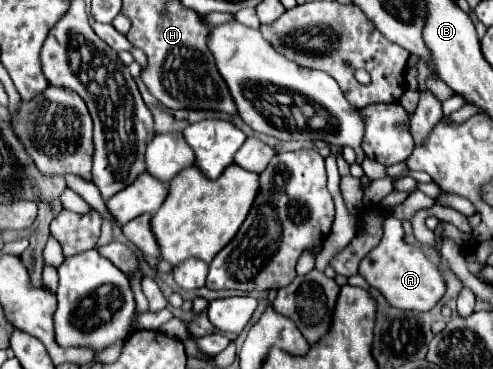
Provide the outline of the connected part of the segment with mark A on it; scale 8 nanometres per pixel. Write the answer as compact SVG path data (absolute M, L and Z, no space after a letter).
M387 216L383 218L383 238L381 242L361 260L359 274L369 282L369 286L379 288L391 306L401 310L431 310L445 294L445 282L439 268L425 258L421 248L403 242L401 220Z

